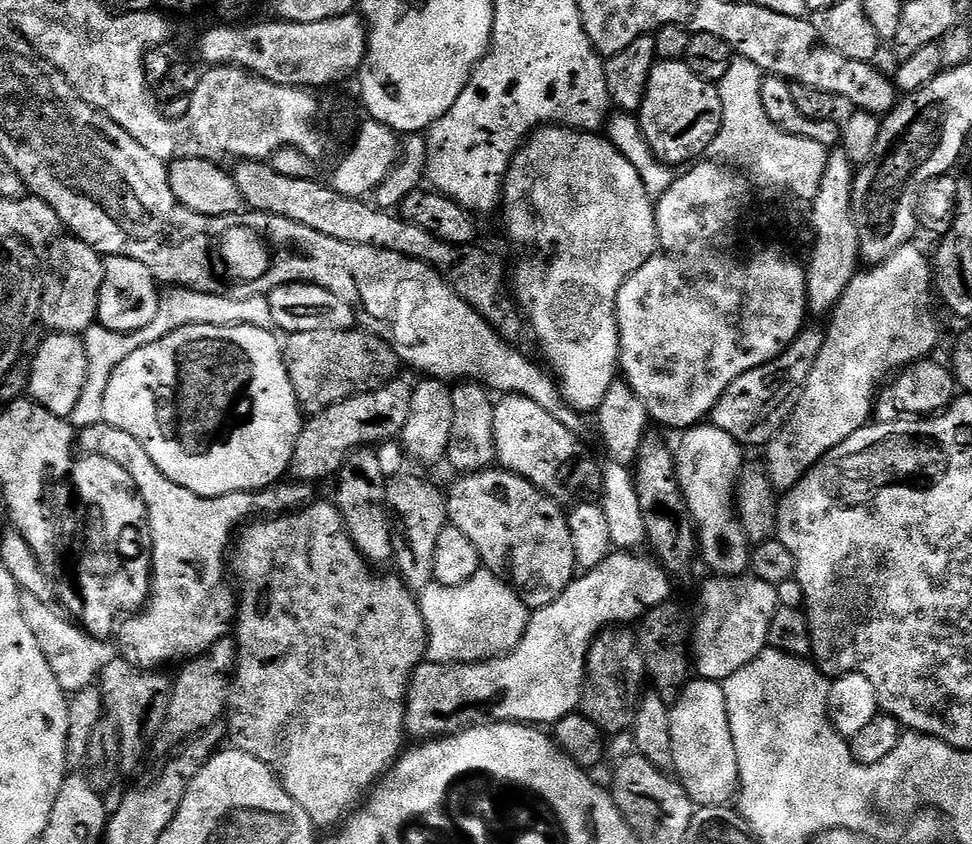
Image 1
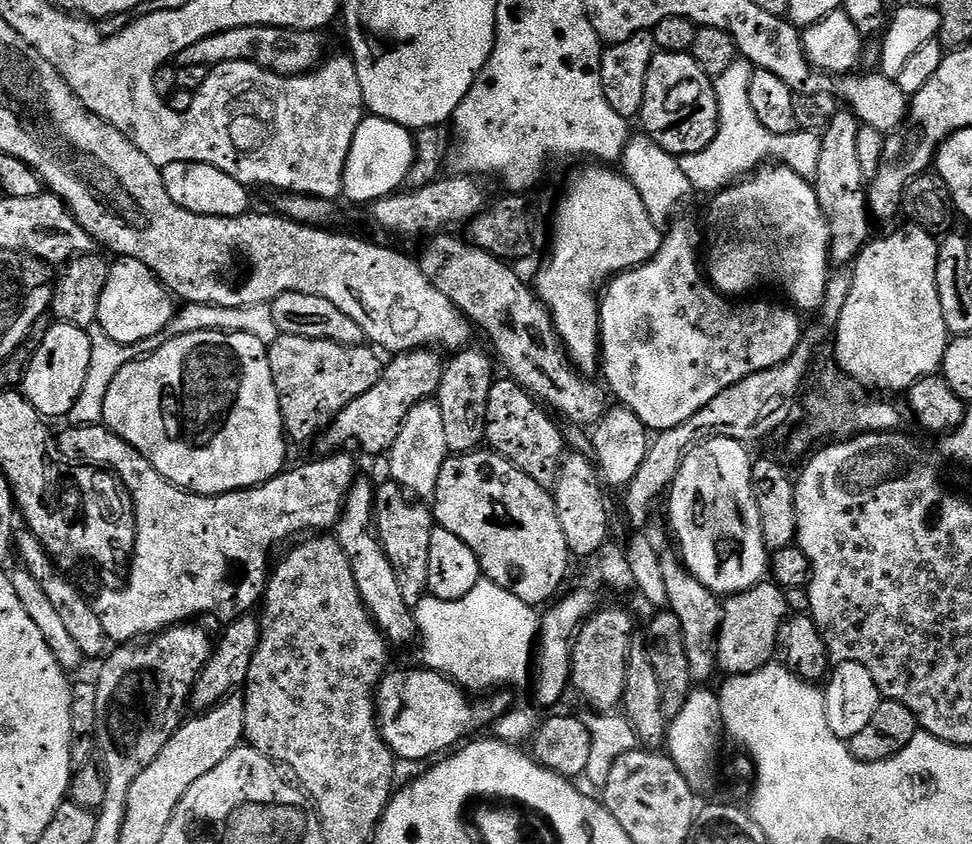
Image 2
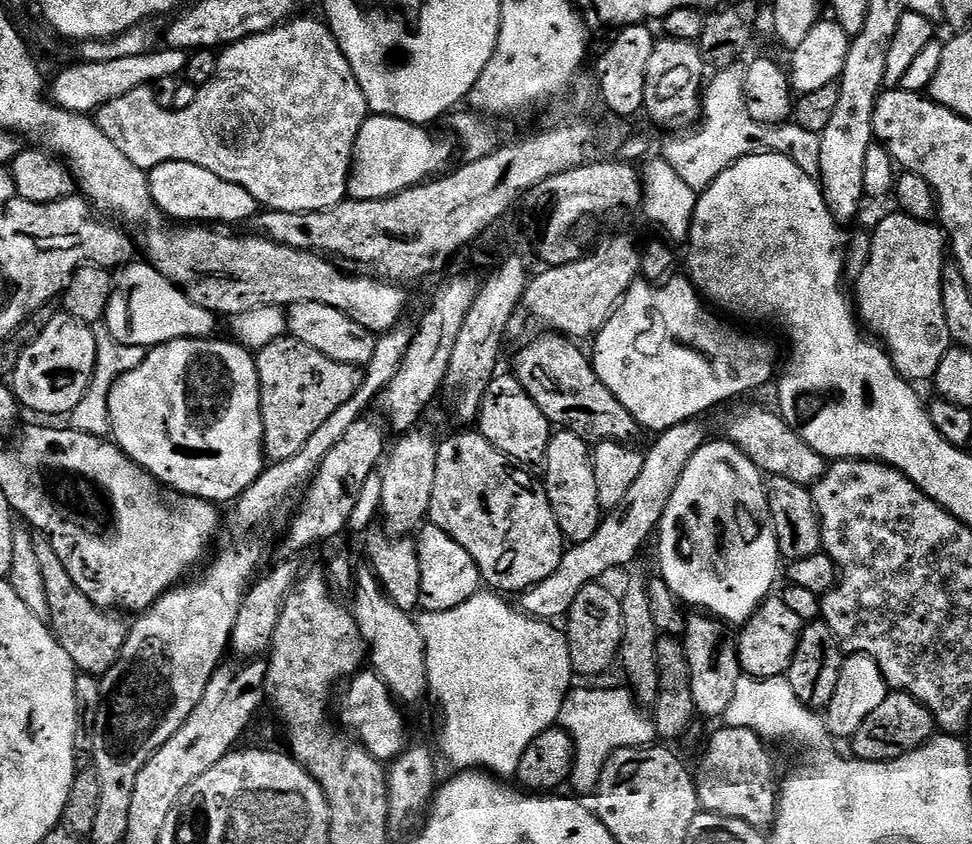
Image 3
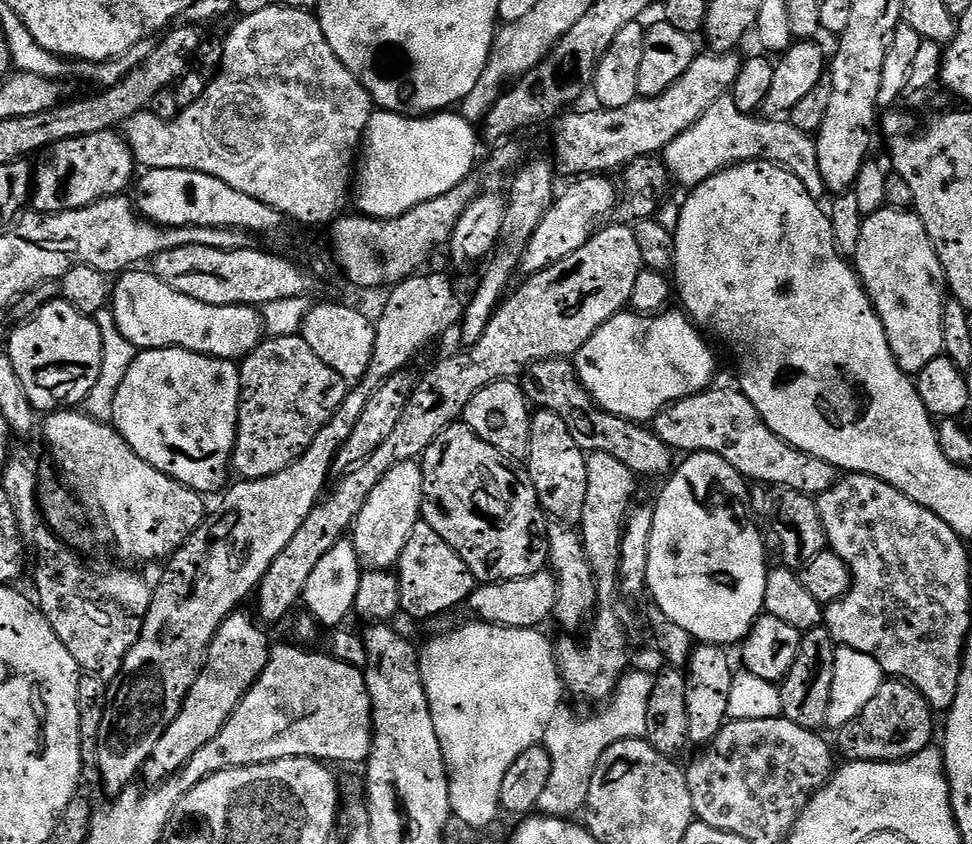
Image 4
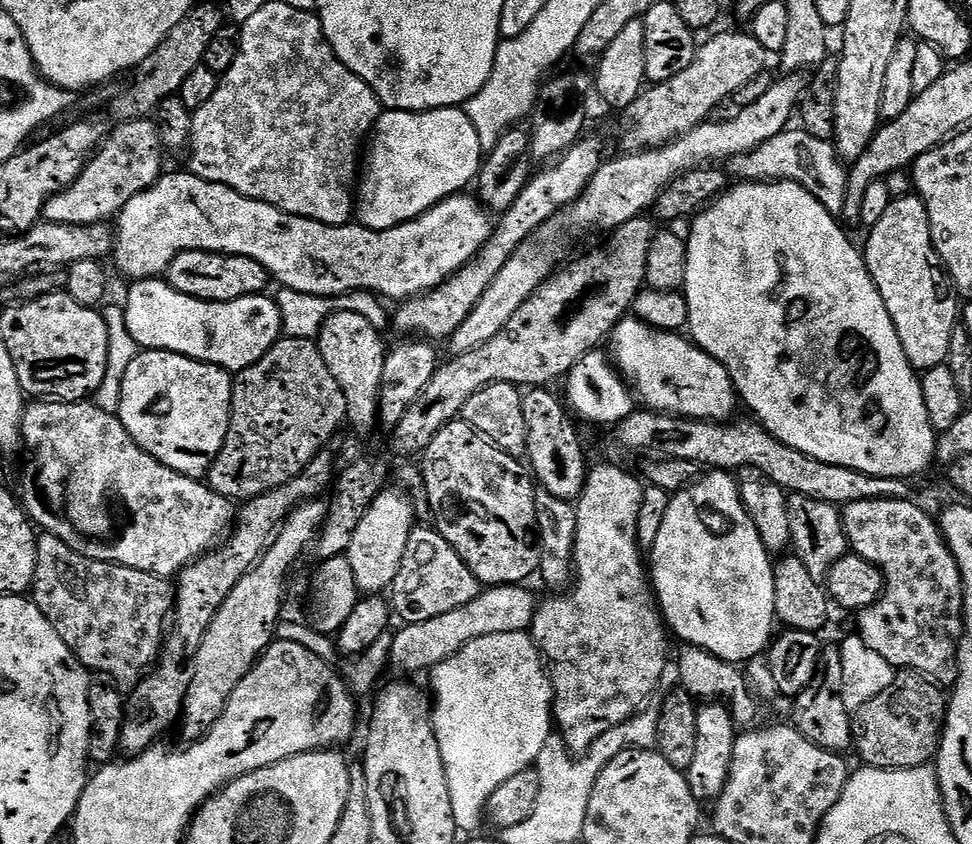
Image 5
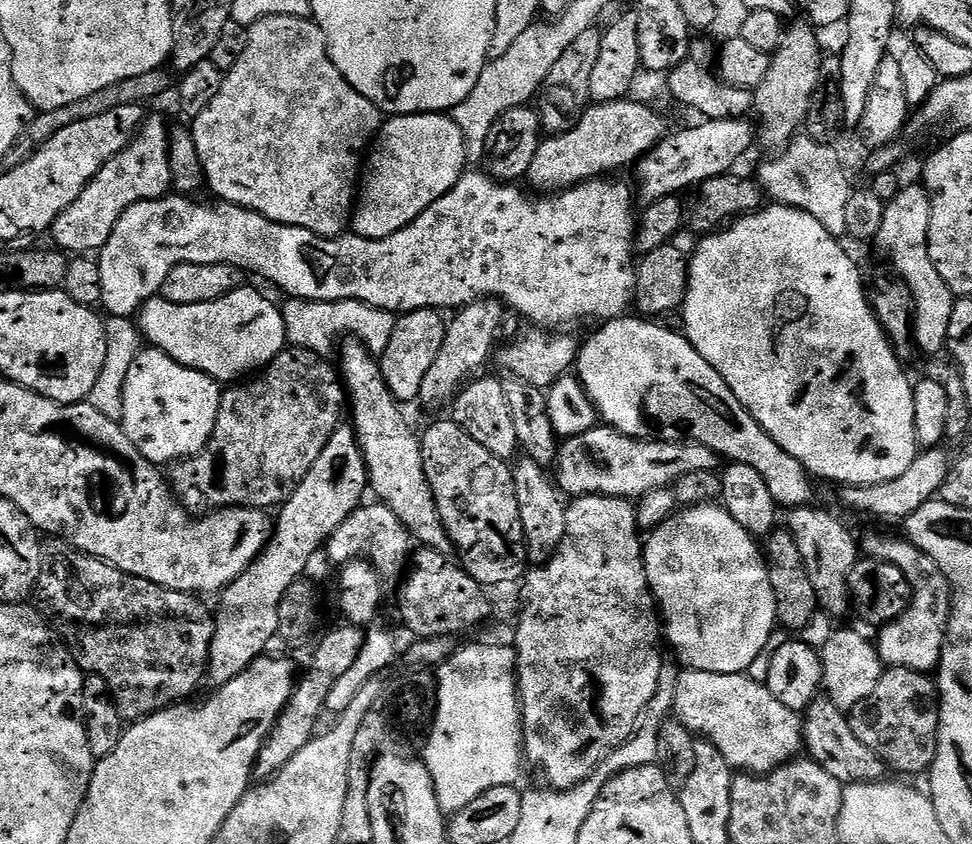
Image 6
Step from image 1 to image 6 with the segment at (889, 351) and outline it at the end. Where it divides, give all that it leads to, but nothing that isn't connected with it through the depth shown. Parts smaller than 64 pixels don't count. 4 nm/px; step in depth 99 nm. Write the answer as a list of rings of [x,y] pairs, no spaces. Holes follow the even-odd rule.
[[[905,183],[900,193],[889,204],[884,206],[882,214],[882,226],[878,226],[878,234],[874,241],[875,247],[880,247],[880,252],[892,263],[892,268],[897,277],[902,281],[912,298],[914,305],[914,344],[917,344],[926,355],[932,356],[935,352],[944,352],[948,342],[950,330],[950,314],[954,297],[952,291],[942,282],[938,270],[934,270],[934,262],[930,262],[928,253],[928,231],[930,230],[930,198],[928,191],[919,183]]]

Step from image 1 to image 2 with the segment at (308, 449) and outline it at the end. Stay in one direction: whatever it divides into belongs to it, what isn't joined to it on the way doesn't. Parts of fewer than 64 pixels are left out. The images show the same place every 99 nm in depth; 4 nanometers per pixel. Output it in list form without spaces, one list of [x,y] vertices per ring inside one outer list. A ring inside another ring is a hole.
[[[431,347],[416,348],[412,352],[401,352],[391,357],[385,367],[384,375],[362,398],[354,398],[350,406],[346,406],[336,417],[329,428],[325,428],[318,437],[320,452],[331,454],[351,449],[357,444],[368,452],[387,454],[392,451],[398,438],[398,430],[402,430],[402,422],[406,422],[406,414],[414,410],[424,400],[435,397],[438,386],[442,382],[442,374],[446,363],[439,351]]]

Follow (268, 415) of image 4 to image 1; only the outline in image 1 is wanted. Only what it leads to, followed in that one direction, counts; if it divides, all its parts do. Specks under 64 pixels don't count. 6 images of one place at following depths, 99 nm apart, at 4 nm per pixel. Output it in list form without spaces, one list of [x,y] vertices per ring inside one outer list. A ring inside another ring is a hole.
[[[359,327],[346,330],[306,330],[293,332],[283,341],[284,361],[294,382],[296,397],[305,413],[315,414],[332,404],[363,392],[382,388],[398,375],[402,361],[392,345],[375,332]]]

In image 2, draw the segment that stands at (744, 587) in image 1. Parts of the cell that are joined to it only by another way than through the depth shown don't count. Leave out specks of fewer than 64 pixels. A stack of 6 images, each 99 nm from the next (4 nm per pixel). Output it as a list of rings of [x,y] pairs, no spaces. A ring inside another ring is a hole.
[[[771,582],[755,584],[750,590],[738,592],[724,600],[724,617],[718,638],[716,663],[725,677],[750,674],[773,663],[776,656],[776,639],[784,619],[789,616],[785,589]]]

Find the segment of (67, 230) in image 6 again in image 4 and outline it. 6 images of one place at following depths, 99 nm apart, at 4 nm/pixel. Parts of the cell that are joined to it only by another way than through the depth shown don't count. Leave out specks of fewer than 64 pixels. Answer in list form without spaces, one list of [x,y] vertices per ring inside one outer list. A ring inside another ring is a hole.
[[[116,130],[103,132],[102,134],[90,134],[82,138],[70,138],[66,142],[58,142],[44,158],[45,160],[40,165],[38,163],[35,165],[30,197],[31,207],[35,211],[44,214],[82,210],[86,206],[96,204],[98,201],[111,196],[123,196],[129,191],[127,188],[131,184],[133,187],[138,176],[136,156],[133,154],[127,140]]]

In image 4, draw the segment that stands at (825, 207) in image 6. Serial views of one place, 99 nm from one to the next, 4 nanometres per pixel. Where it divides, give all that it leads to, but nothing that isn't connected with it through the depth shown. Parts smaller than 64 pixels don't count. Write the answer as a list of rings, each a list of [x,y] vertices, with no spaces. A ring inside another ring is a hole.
[[[731,95],[723,96],[702,118],[690,128],[674,138],[670,146],[662,153],[664,165],[668,167],[668,175],[673,181],[678,180],[685,184],[688,190],[697,188],[702,182],[706,182],[714,174],[732,167],[734,164],[744,164],[747,160],[769,160],[771,164],[783,164],[785,168],[792,169],[810,195],[820,198],[825,195],[824,179],[822,178],[822,166],[818,164],[818,150],[816,141],[811,135],[802,130],[798,130],[787,119],[784,118],[764,118],[768,120],[756,120],[755,115],[738,110],[738,106],[732,100]]]

